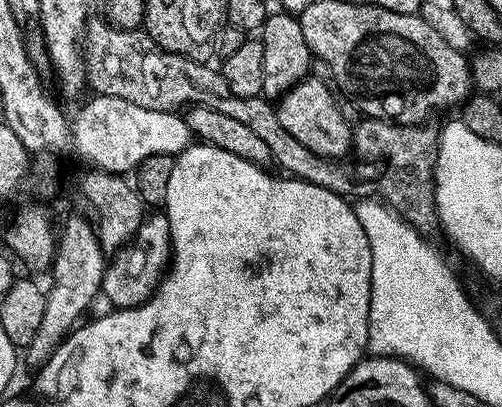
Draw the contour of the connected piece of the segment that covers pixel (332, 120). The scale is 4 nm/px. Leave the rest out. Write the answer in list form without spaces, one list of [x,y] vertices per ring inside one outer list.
[[[309,76],[291,86],[279,99],[276,115],[294,140],[306,144],[306,148],[318,156],[343,159],[347,155],[344,153],[352,150],[353,127],[343,119],[340,103],[330,96],[325,79]]]

